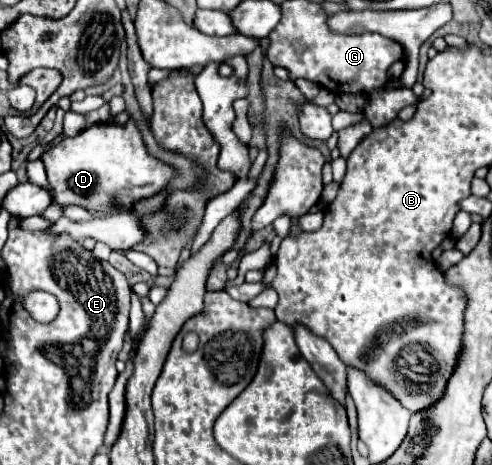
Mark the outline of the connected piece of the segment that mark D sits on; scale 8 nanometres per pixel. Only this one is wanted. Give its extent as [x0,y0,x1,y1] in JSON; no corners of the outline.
[40,119,172,223]

